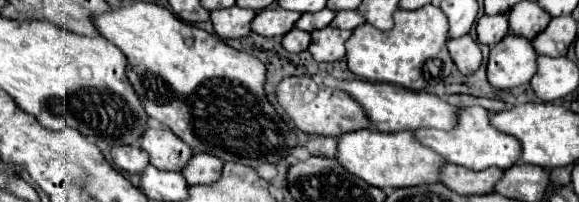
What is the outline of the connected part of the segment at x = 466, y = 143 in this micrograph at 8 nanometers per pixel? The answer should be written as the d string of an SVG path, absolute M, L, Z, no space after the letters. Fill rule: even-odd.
M480 107L458 109L458 123L450 131L422 127L412 133L424 147L436 151L446 163L462 165L474 171L482 171L488 167L508 169L512 163L516 163L516 153L520 153L520 145L516 145L512 137L504 137L504 133L496 133L496 129L492 129L492 125L488 123L488 111Z

